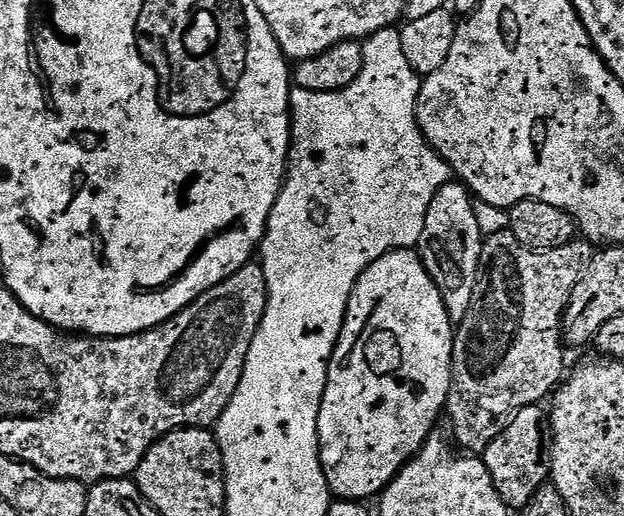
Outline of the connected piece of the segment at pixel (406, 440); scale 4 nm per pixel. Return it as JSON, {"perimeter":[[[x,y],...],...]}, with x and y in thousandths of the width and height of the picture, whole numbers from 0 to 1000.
{"perimeter":[[[668,483],[630,484],[627,492],[609,496],[574,539],[575,556],[601,554],[612,562],[606,578],[606,595],[593,609],[567,680],[561,686],[561,709],[554,733],[561,738],[561,756],[548,748],[542,764],[554,771],[561,764],[561,795],[567,812],[553,833],[542,820],[548,787],[542,779],[527,781],[526,798],[510,810],[510,866],[516,872],[519,922],[529,940],[530,959],[542,969],[588,969],[611,959],[625,932],[651,905],[651,897],[676,870],[684,849],[691,847],[702,808],[710,808],[715,793],[715,769],[721,764],[724,736],[724,690],[728,688],[729,626],[723,624],[715,603],[705,558],[684,527],[676,494]]]}

